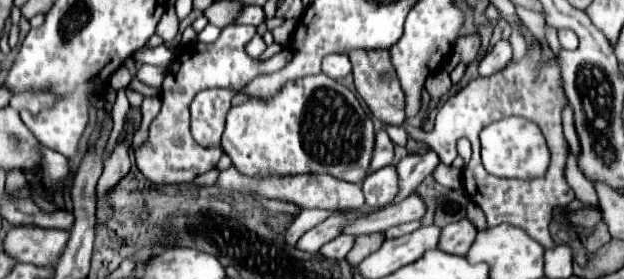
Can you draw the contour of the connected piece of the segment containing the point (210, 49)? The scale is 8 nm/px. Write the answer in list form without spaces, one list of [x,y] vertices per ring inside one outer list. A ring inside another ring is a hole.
[[[231,24],[225,26],[215,44],[191,44],[187,46],[169,66],[163,92],[161,92],[161,112],[149,126],[147,144],[135,152],[137,168],[155,184],[191,182],[195,176],[211,170],[221,158],[221,148],[199,146],[189,132],[189,104],[193,96],[207,88],[231,88],[239,90],[249,80],[259,74],[281,70],[291,60],[291,50],[283,48],[279,54],[259,64],[245,54],[245,44],[255,34],[255,26]]]

